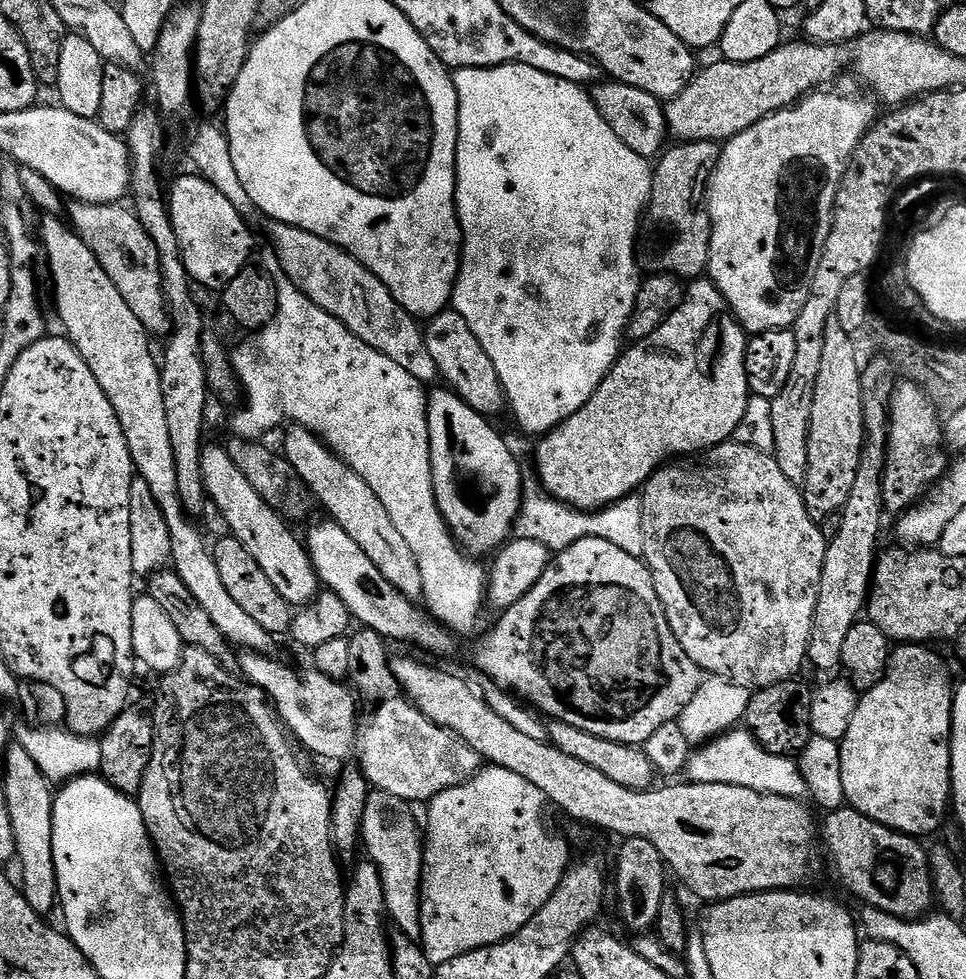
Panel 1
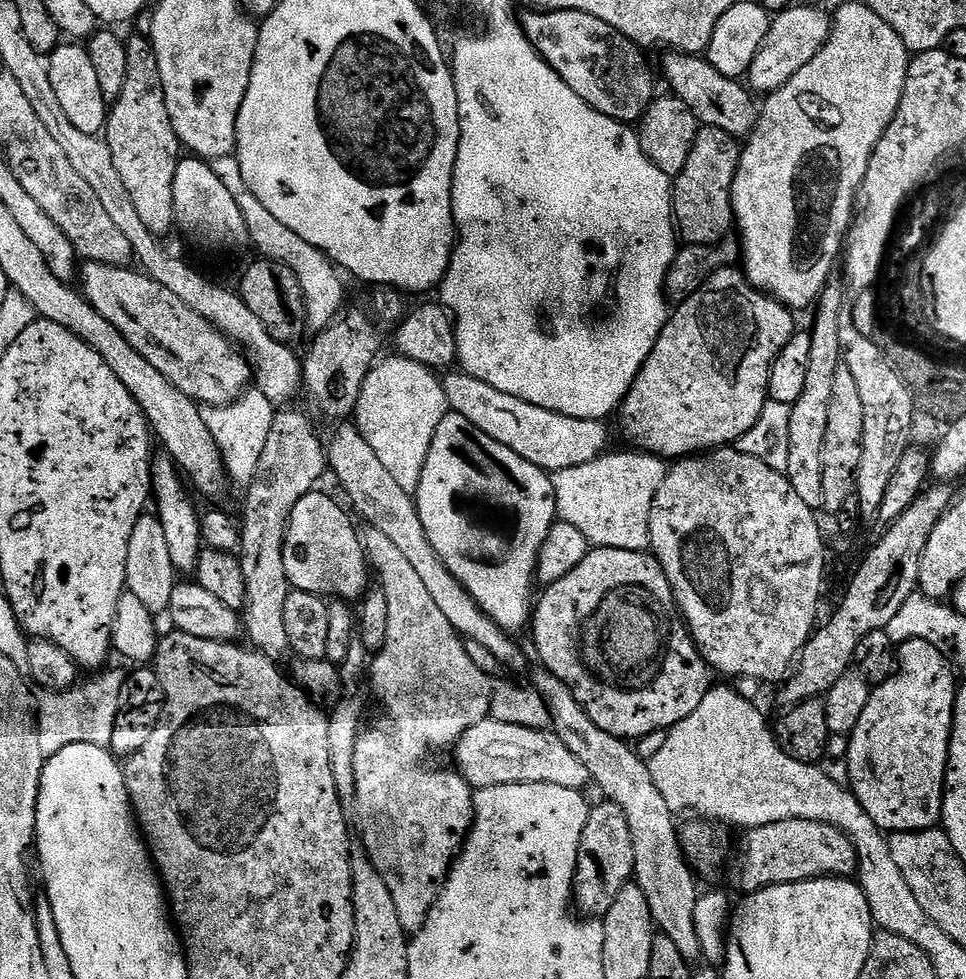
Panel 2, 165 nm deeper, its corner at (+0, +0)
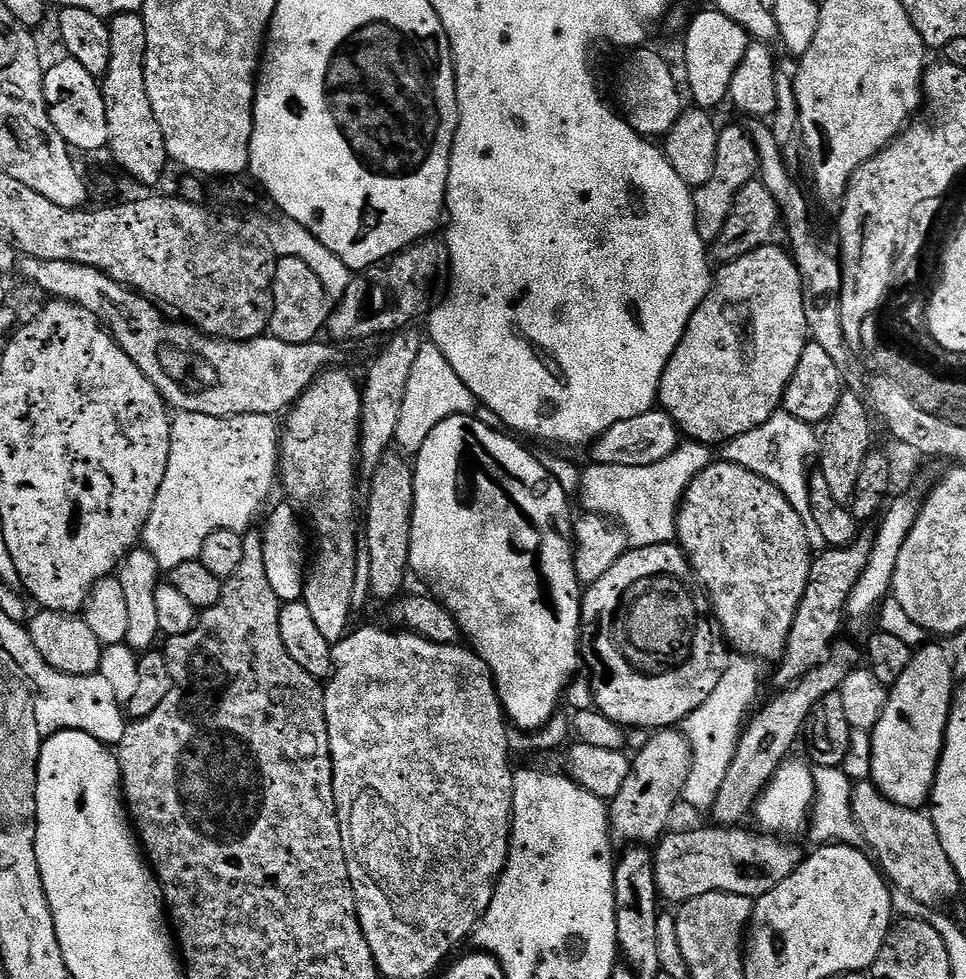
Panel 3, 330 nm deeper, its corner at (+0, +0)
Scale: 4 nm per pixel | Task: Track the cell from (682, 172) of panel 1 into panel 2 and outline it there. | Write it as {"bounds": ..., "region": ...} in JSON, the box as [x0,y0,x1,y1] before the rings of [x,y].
{"bounds":[672,127,741,246],"region":[[[701,127],[697,131],[690,158],[672,185],[672,218],[684,244],[715,246],[733,231],[732,183],[741,151],[737,137],[726,134],[726,130]]]}

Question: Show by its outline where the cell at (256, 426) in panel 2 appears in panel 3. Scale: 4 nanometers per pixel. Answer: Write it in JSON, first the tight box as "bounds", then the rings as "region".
{"bounds":[142,412,281,570],"region":[[[176,412],[172,416],[170,462],[166,462],[166,478],[162,478],[162,486],[158,486],[158,498],[154,498],[154,510],[142,537],[143,547],[154,554],[154,562],[158,562],[160,569],[170,570],[182,566],[182,562],[198,560],[202,545],[214,530],[234,530],[243,534],[253,527],[252,519],[267,502],[272,483],[275,485],[278,480],[281,435],[276,416],[207,417],[186,412]]]}

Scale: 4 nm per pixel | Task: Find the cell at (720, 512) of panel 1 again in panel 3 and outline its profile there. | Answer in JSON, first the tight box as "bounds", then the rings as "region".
{"bounds":[676,458,814,661],"region":[[[723,458],[706,466],[690,482],[690,486],[684,491],[684,501],[680,503],[680,513],[676,515],[676,540],[678,541],[684,555],[687,556],[693,573],[700,585],[704,589],[708,603],[712,605],[713,613],[720,631],[724,634],[724,639],[741,656],[755,658],[757,661],[764,660],[779,661],[784,654],[784,647],[790,638],[790,626],[794,626],[794,614],[798,614],[798,606],[802,602],[802,594],[806,594],[806,582],[810,578],[810,566],[814,559],[814,548],[808,540],[809,525],[805,517],[800,516],[794,506],[783,496],[782,490],[778,490],[766,478],[754,474],[754,470],[746,470],[746,466],[732,464]]]}

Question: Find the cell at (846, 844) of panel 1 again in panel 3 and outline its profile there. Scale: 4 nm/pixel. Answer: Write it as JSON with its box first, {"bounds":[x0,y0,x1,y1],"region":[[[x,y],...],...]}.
{"bounds":[654,826,802,906],"region":[[[711,826],[712,828],[696,828],[693,832],[669,831],[660,837],[654,848],[656,858],[656,891],[661,901],[668,900],[673,906],[685,904],[690,898],[702,898],[702,894],[725,892],[726,894],[742,894],[753,898],[766,894],[778,886],[799,866],[802,851],[796,842],[771,835],[763,830],[747,832],[744,826]]]}

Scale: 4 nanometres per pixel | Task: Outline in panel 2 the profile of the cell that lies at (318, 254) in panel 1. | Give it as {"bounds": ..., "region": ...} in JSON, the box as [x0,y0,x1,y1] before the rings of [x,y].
{"bounds":[442,374,609,474],"region":[[[467,374],[459,375],[445,375],[442,380],[449,409],[455,415],[466,418],[470,426],[478,426],[478,430],[494,438],[494,442],[502,442],[506,450],[514,450],[518,458],[534,462],[534,466],[543,472],[551,474],[570,470],[570,466],[586,466],[586,462],[594,462],[609,451],[609,425],[605,421],[570,418],[566,414],[522,402],[522,398],[514,398],[514,394],[502,394],[502,390],[494,390],[490,382],[482,382]]]}

